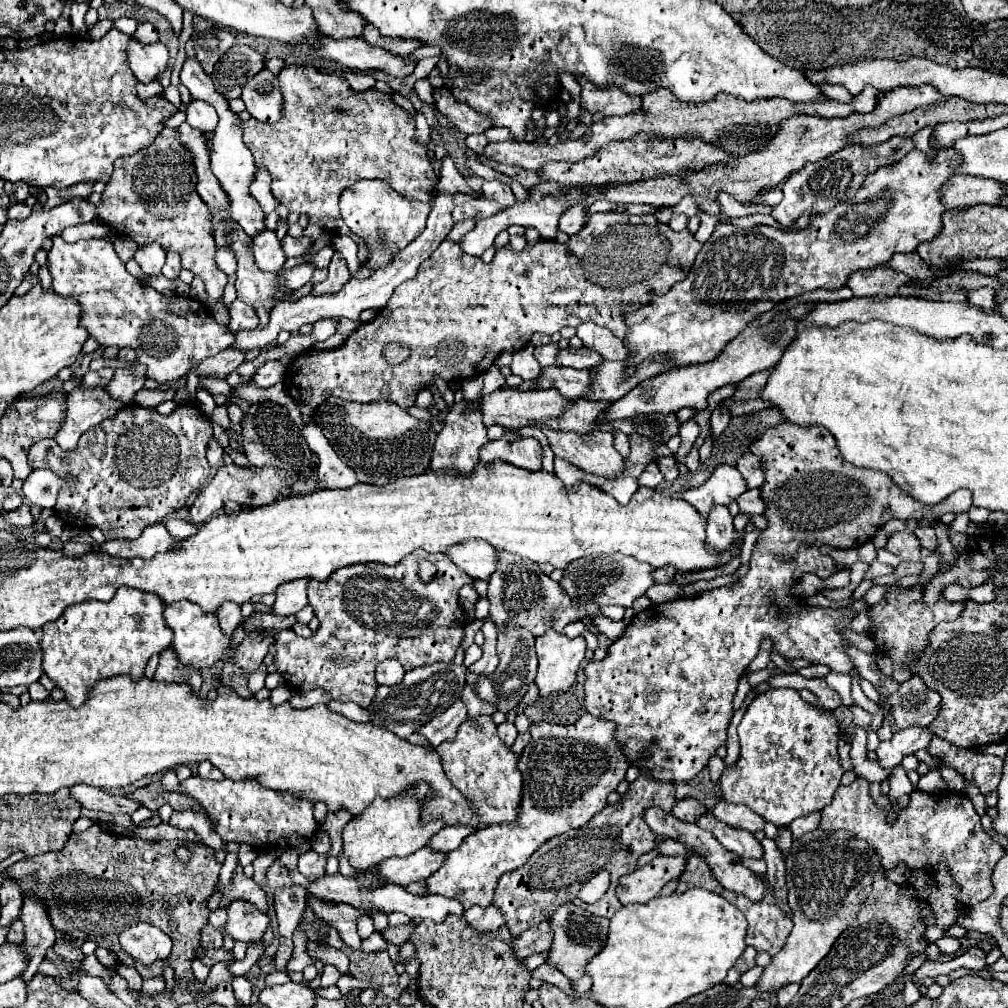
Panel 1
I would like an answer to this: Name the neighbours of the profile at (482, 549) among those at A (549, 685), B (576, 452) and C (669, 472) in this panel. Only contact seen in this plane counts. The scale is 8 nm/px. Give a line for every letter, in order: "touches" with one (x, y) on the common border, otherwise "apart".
A: apart
B: apart
C: apart

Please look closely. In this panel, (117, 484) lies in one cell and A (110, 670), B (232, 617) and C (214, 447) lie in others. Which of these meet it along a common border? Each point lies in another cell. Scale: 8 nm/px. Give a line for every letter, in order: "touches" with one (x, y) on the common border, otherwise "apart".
A: apart
B: apart
C: touches (206, 453)

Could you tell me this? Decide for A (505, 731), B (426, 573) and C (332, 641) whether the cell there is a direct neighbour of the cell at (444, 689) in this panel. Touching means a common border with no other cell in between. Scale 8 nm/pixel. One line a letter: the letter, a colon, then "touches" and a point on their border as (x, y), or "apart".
A: apart
B: apart
C: touches (429, 664)

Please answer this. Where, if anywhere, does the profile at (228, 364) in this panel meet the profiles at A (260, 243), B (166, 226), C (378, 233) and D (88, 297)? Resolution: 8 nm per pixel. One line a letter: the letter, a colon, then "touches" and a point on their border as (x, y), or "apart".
A: apart
B: apart
C: apart
D: touches (212, 356)

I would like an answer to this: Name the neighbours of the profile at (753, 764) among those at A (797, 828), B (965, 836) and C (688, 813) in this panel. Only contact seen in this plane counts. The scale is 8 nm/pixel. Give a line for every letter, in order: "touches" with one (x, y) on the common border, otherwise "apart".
A: touches (803, 815)
B: touches (832, 798)
C: apart

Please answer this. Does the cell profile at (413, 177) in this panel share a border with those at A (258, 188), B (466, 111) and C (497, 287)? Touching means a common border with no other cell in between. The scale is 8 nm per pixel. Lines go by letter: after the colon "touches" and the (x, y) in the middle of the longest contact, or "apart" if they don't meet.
A: touches (270, 184)
B: apart
C: apart

